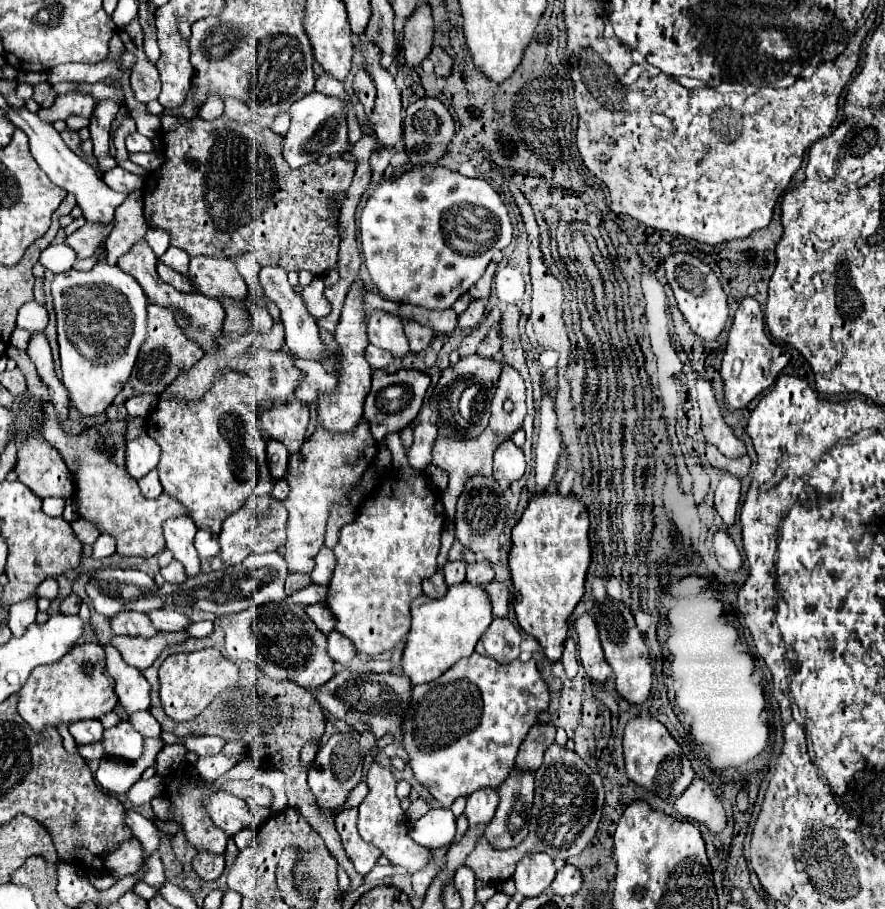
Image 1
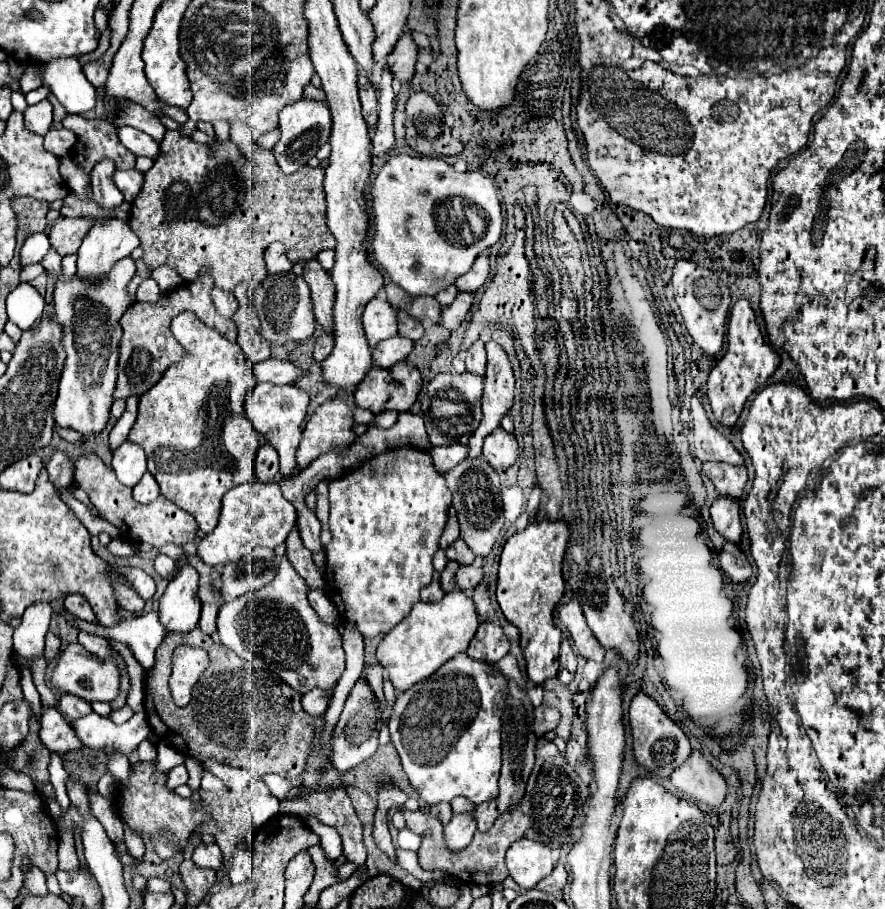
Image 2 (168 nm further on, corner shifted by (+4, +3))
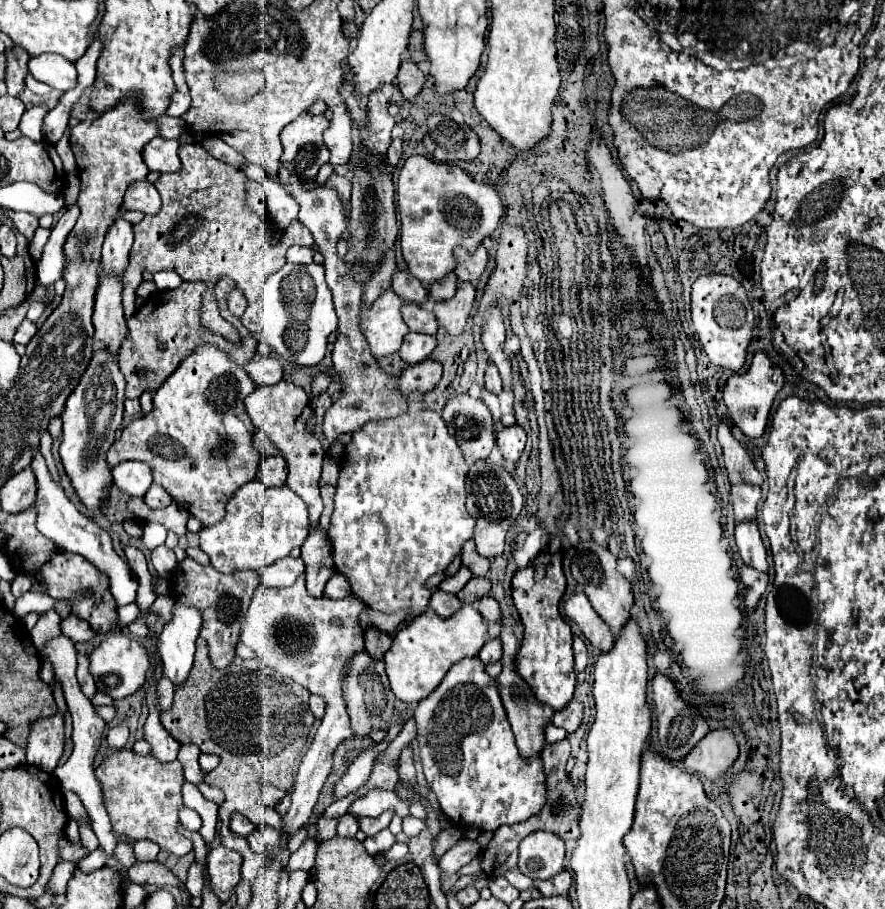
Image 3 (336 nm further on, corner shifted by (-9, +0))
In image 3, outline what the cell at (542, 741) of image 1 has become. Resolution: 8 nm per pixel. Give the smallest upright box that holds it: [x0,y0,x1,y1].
[551,701,583,733]

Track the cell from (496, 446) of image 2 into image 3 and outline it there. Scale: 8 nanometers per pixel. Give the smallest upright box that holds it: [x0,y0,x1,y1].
[497,425,527,461]

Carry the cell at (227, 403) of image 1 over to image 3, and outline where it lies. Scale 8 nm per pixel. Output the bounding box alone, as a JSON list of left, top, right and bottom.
[105,345,261,527]

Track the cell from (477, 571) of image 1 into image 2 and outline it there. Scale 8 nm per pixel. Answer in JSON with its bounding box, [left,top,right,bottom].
[456,566,482,590]

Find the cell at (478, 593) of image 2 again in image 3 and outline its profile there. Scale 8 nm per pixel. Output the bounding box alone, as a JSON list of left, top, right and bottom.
[477,595,503,639]

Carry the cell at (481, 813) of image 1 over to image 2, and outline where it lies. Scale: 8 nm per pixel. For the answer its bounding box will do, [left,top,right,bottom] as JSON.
[444,814,476,852]

